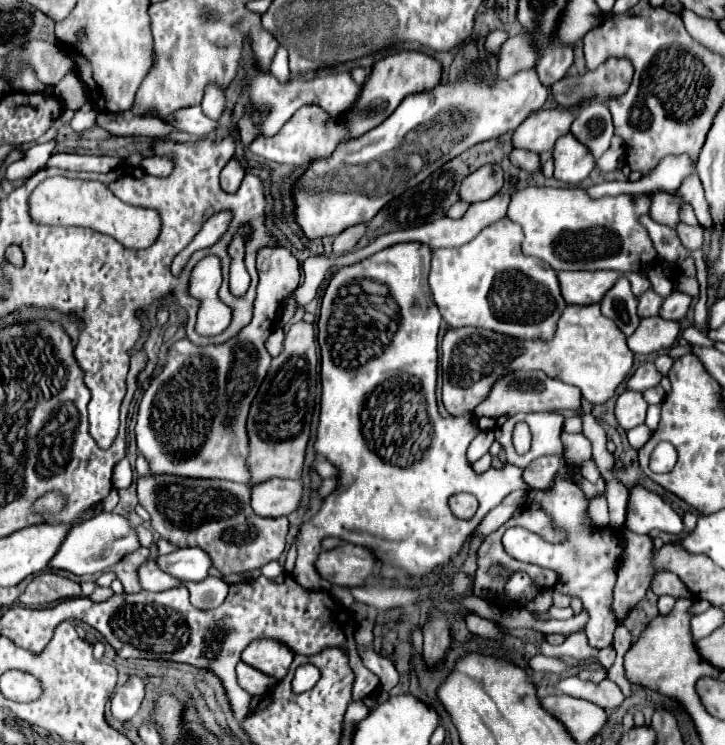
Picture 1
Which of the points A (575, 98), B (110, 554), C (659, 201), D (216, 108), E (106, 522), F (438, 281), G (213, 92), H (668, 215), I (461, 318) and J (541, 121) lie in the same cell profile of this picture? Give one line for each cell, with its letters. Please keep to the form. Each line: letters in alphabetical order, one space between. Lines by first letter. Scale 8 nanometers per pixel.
A
B E
C H
D G
F I
J

